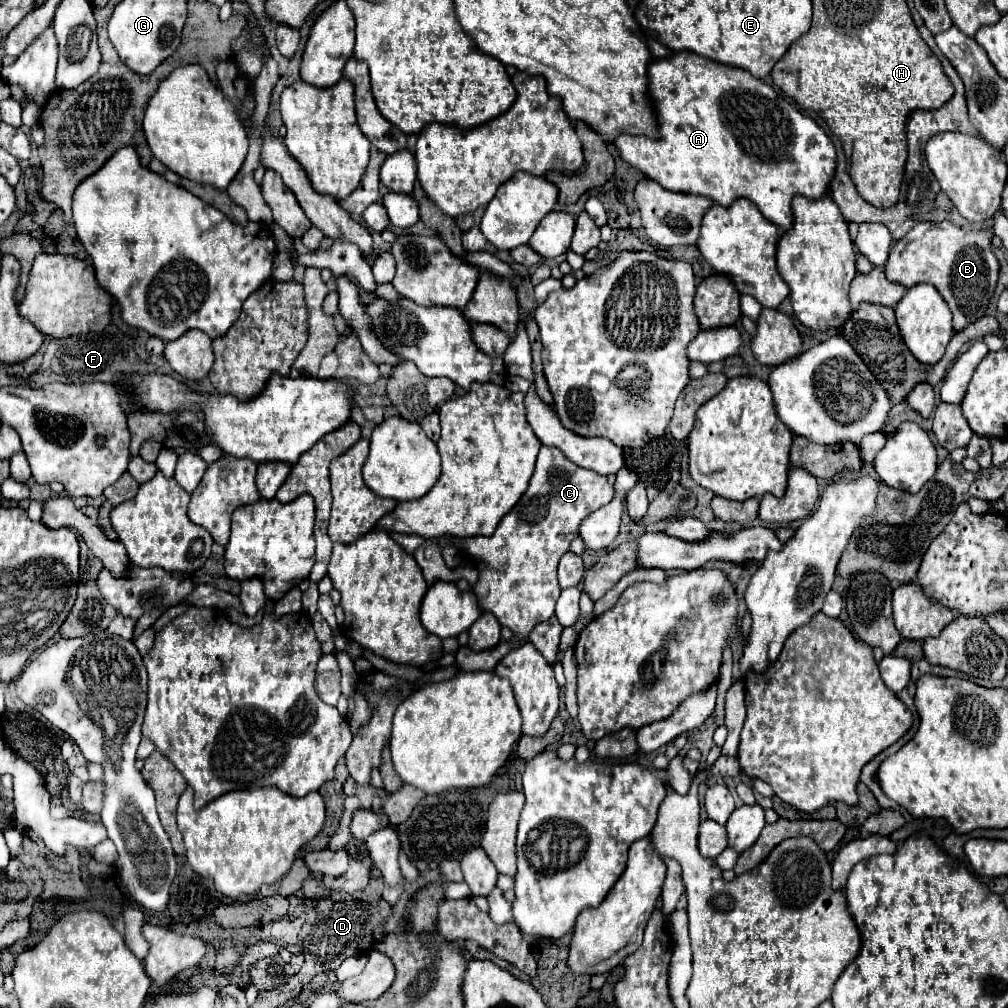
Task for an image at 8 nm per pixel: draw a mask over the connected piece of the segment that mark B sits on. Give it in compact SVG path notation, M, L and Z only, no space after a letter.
M920 222L904 238L900 238L888 256L886 278L906 288L914 286L916 280L932 284L940 296L948 302L954 320L954 332L962 332L968 324L976 322L986 314L986 308L994 296L1000 262L990 248L994 230L988 228L960 228L952 222Z

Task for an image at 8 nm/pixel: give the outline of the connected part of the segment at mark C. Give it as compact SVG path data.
M542 446L528 492L500 520L492 536L440 536L434 544L450 542L462 550L480 572L474 588L478 604L514 634L528 636L536 624L554 616L556 600L560 596L556 568L562 554L570 548L570 542L578 536L582 520L610 502L612 494L614 490L606 476L578 468L578 464L566 460L558 448Z

